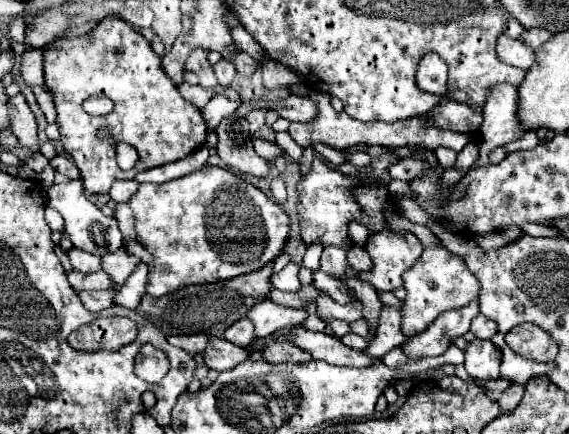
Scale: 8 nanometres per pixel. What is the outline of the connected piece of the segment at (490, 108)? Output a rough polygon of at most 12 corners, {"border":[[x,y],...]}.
{"border":[[510,83],[490,89],[480,127],[478,165],[524,135]]}

